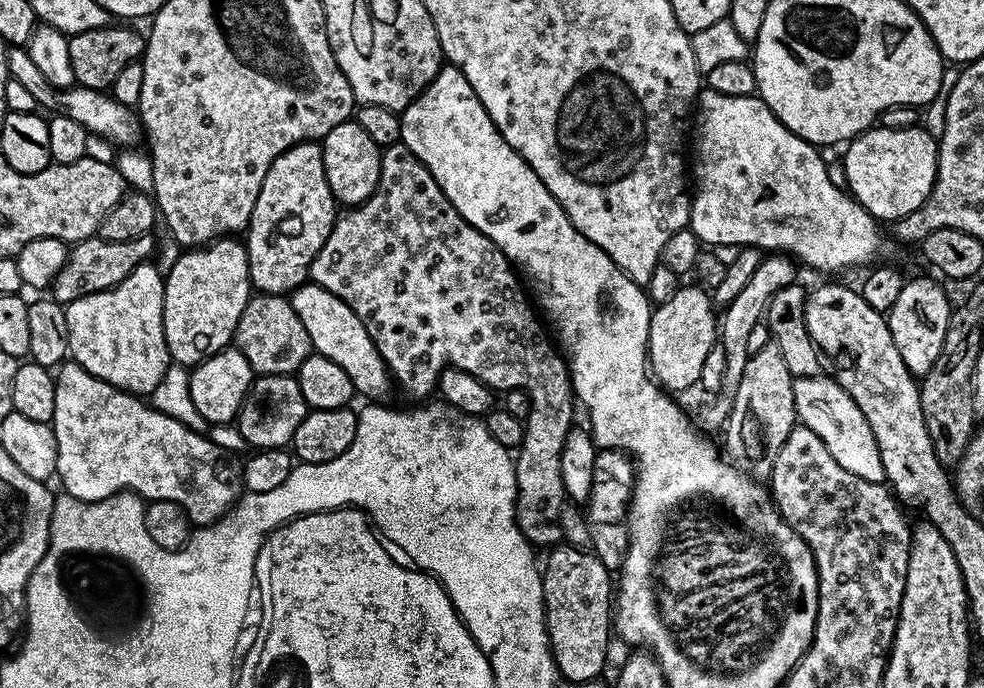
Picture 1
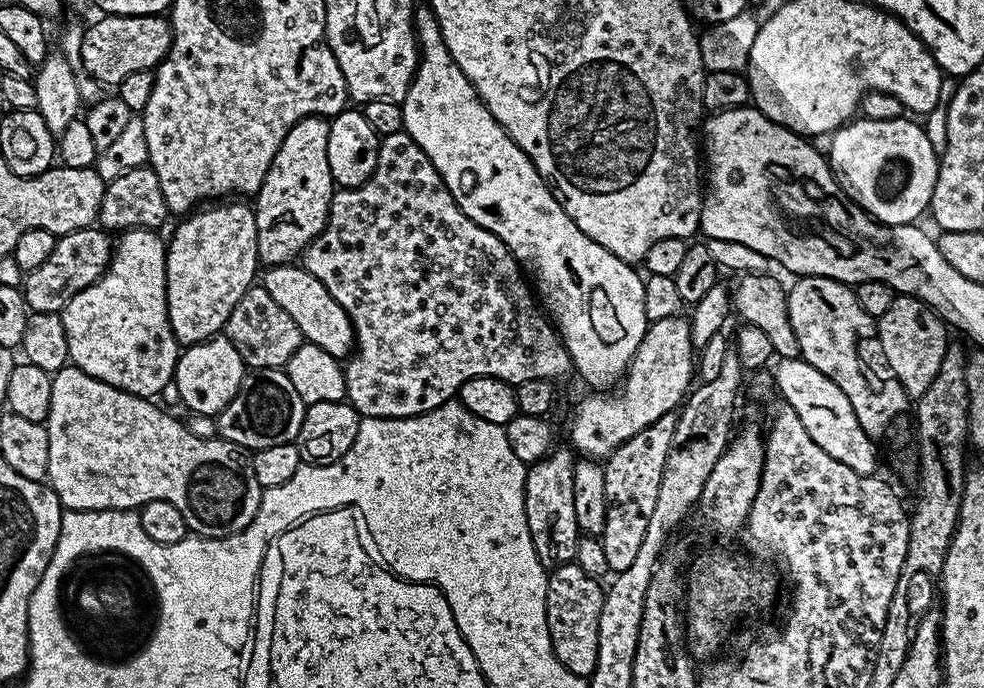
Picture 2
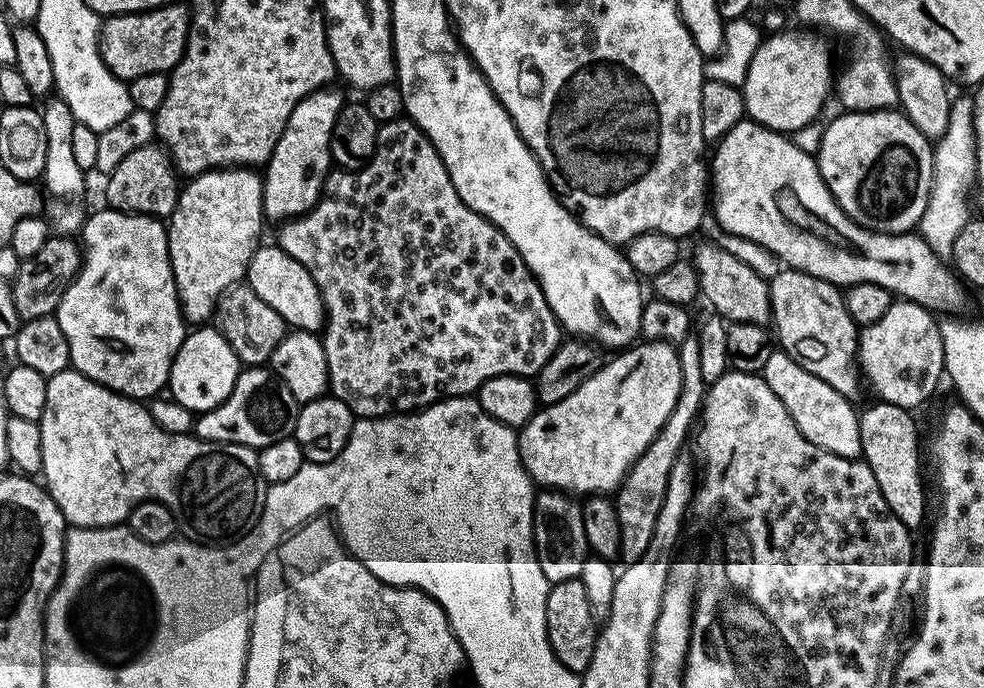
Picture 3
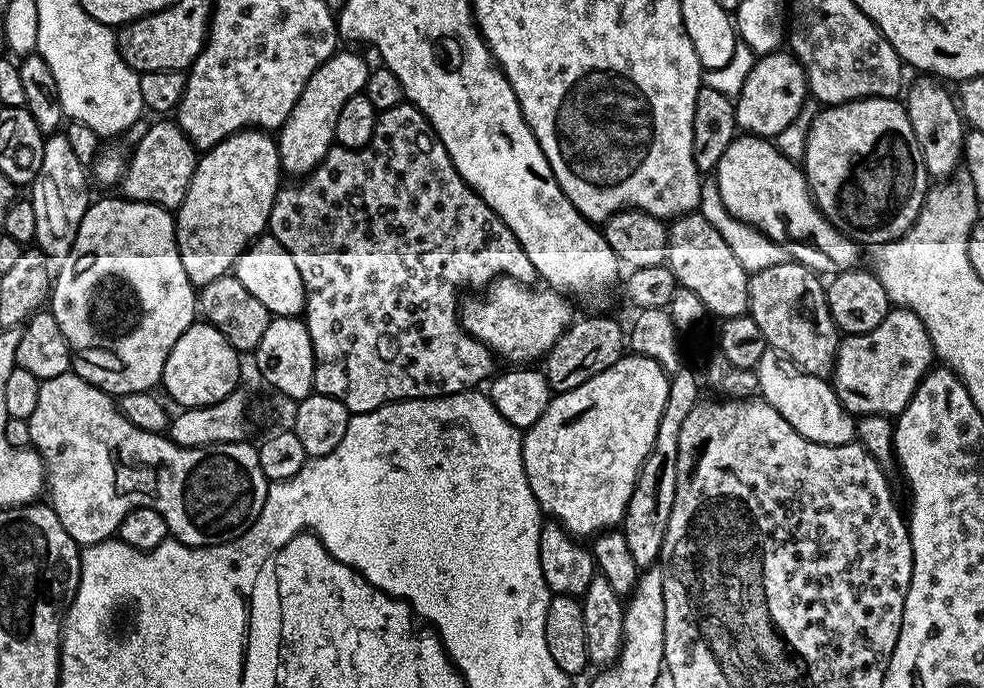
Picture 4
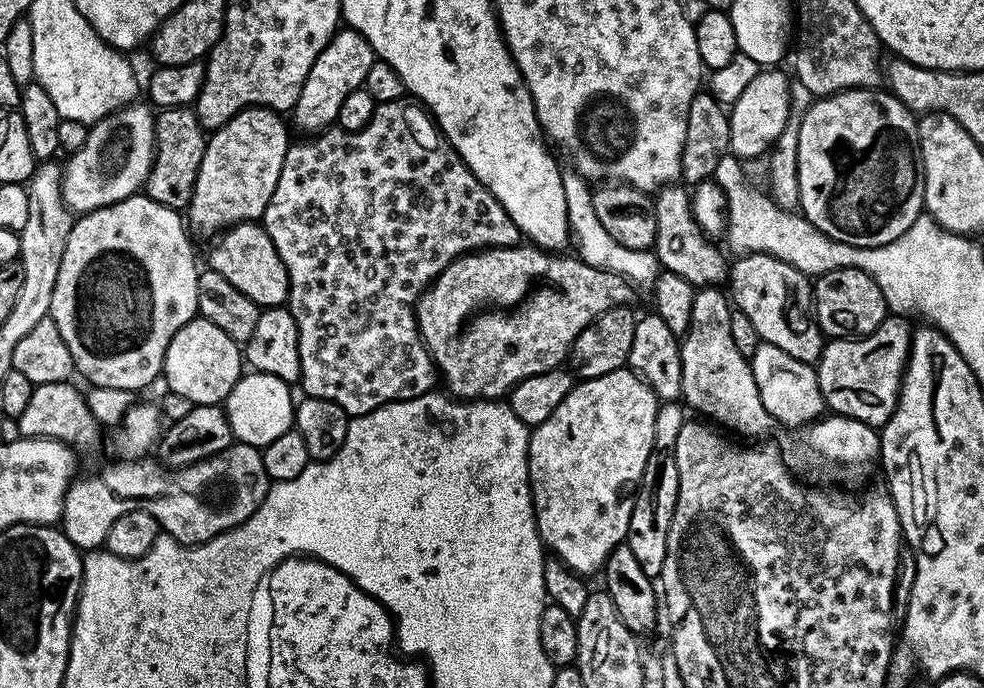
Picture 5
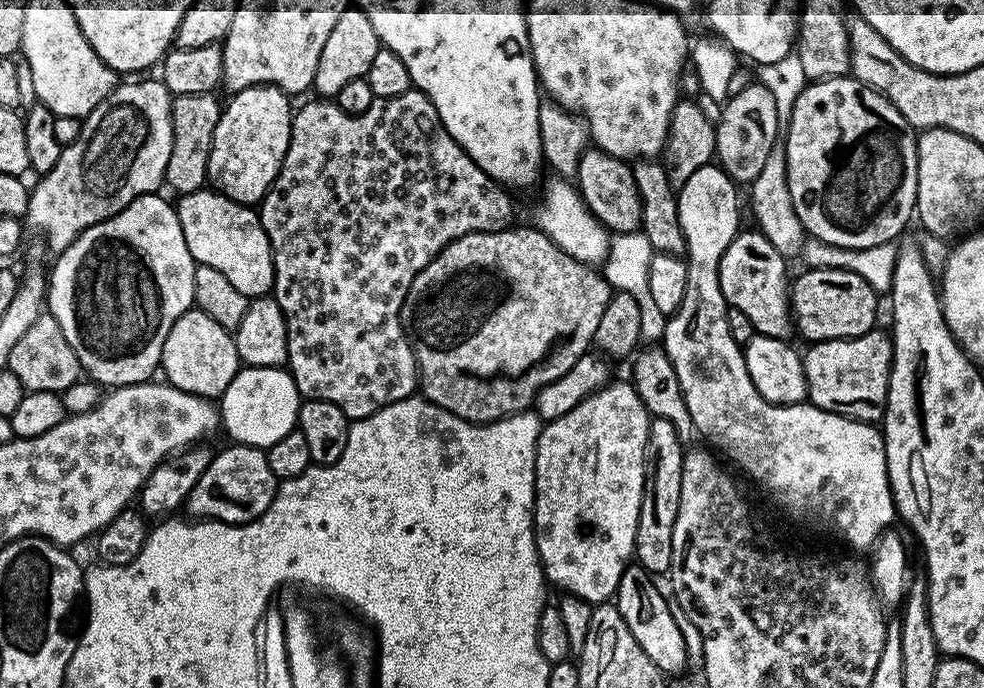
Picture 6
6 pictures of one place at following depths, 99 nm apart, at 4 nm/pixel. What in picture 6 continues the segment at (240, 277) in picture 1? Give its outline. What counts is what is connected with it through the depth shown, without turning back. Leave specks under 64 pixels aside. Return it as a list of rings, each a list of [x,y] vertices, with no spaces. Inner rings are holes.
[[[272,84],[250,86],[241,92],[231,93],[227,98],[229,99],[228,104],[226,100],[218,118],[218,126],[214,130],[214,146],[210,146],[207,183],[215,191],[234,202],[256,206],[270,190],[270,186],[282,166],[282,158],[286,158],[286,150],[290,146],[292,137],[294,108],[293,105],[288,105],[290,103],[288,93]]]

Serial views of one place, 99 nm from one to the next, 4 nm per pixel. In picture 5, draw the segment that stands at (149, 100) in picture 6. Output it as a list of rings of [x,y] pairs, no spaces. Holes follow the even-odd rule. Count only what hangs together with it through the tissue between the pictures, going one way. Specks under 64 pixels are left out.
[[[133,102],[89,127],[82,150],[71,153],[67,157],[68,165],[65,163],[62,168],[62,194],[73,213],[105,208],[143,189],[152,155],[156,153],[155,125],[153,109],[147,103]]]

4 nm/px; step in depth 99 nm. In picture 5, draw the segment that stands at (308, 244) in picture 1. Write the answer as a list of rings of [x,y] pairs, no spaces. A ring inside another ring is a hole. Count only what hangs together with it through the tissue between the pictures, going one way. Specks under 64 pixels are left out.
[[[347,26],[341,27],[332,35],[332,41],[322,50],[322,54],[314,58],[314,66],[310,66],[302,94],[298,94],[298,102],[292,107],[291,123],[296,123],[304,134],[319,134],[335,125],[346,94],[364,87],[364,79],[373,59],[374,53],[364,40],[364,35]]]

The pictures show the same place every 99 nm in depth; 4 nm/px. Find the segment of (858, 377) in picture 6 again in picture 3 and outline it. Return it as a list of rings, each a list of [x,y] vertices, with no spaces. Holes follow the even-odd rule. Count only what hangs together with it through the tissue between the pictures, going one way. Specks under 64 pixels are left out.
[[[897,299],[878,322],[859,329],[858,363],[881,401],[916,410],[935,394],[940,376],[942,380],[945,375],[944,339],[937,317],[913,300]]]

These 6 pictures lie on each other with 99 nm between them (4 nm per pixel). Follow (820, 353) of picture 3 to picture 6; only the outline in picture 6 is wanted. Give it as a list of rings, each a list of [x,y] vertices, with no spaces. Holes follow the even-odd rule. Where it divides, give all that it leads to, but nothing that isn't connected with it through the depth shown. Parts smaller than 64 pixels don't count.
[[[741,230],[734,238],[734,242],[730,242],[730,246],[726,246],[726,254],[722,254],[720,259],[722,294],[731,307],[742,310],[742,314],[746,314],[746,318],[750,318],[750,322],[756,327],[759,335],[788,340],[794,332],[794,321],[790,307],[790,275],[788,276],[787,270],[784,269],[786,258],[782,254],[778,254],[778,250],[774,250],[772,243],[758,230],[751,231]]]

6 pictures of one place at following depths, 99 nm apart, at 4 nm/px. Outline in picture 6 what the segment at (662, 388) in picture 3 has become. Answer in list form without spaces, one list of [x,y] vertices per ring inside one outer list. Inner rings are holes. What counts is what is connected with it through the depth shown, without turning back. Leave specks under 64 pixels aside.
[[[609,382],[599,388],[592,396],[586,397],[574,410],[562,414],[562,418],[547,421],[541,427],[540,437],[536,443],[536,506],[534,509],[534,527],[536,530],[536,549],[540,563],[544,565],[544,574],[549,585],[557,584],[561,593],[576,596],[593,606],[611,601],[616,594],[616,587],[622,578],[625,568],[633,559],[636,550],[636,531],[640,507],[644,497],[644,451],[648,441],[649,415],[644,408],[642,398],[638,398],[631,383],[615,384]]]

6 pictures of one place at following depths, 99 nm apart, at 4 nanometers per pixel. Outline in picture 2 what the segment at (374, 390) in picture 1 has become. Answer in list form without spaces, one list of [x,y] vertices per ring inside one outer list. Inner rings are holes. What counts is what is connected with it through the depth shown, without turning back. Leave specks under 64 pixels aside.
[[[295,263],[277,264],[265,272],[268,273],[264,280],[262,276],[262,286],[268,291],[270,298],[274,298],[274,302],[278,302],[278,306],[282,306],[282,310],[286,310],[290,318],[294,318],[307,343],[322,346],[326,354],[337,358],[347,357],[353,351],[354,329],[348,311],[332,297],[326,286],[322,286],[322,282],[318,282],[318,278],[314,278],[314,274]]]

